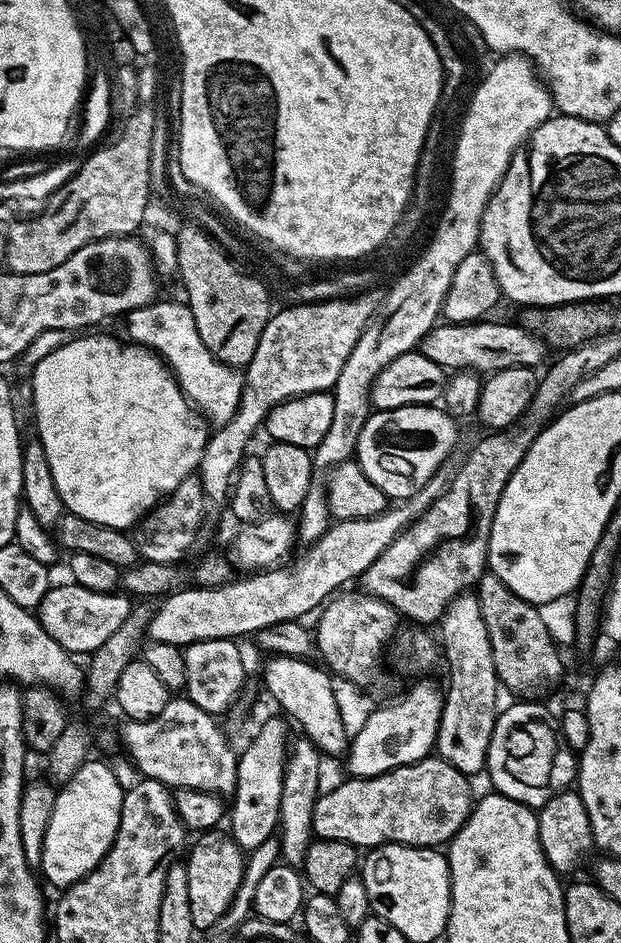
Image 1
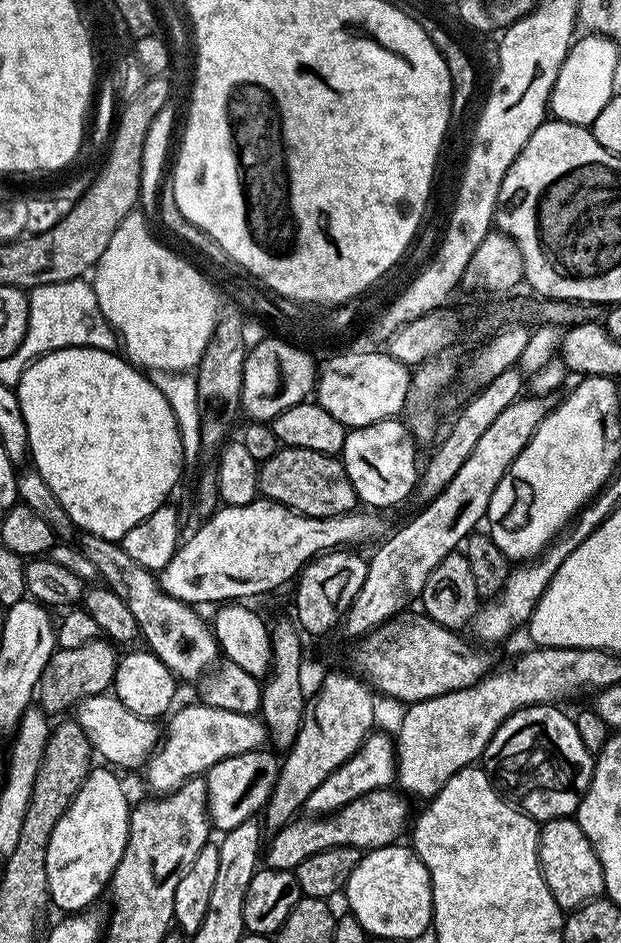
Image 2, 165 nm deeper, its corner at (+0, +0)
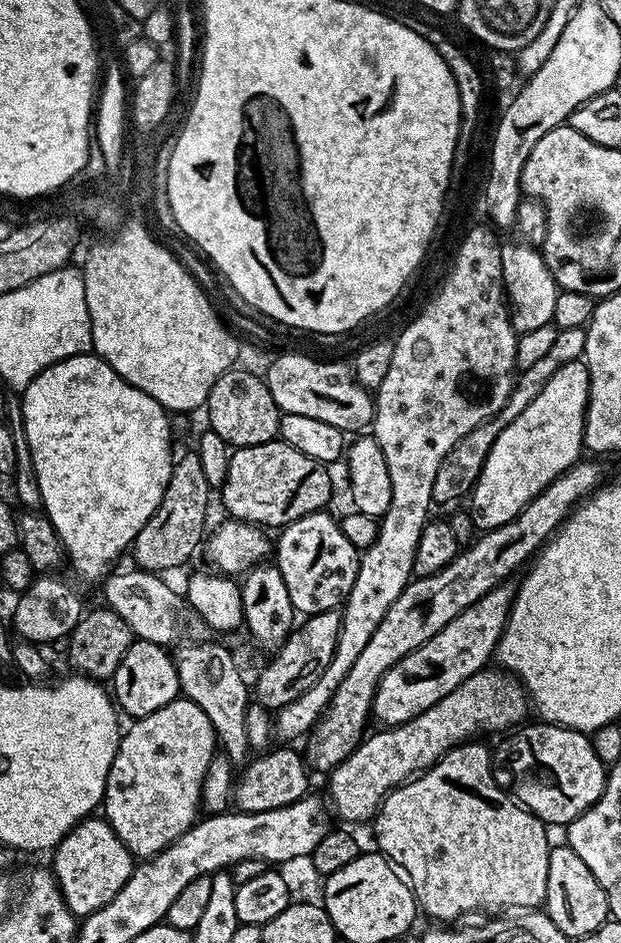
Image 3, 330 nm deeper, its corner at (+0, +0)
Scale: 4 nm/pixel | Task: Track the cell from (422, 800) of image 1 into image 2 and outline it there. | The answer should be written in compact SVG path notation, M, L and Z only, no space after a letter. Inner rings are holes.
M387 788L378 791L372 791L362 798L355 799L354 802L348 803L336 813L328 813L323 817L300 816L289 823L286 827L280 828L279 831L273 833L269 846L264 850L265 865L272 869L286 869L295 871L301 862L305 861L311 854L318 854L319 851L333 849L334 846L350 845L353 848L361 850L371 850L381 848L384 845L397 843L402 837L401 834L407 831L410 816L408 820L408 812L410 810L407 797L398 793L395 789Z

